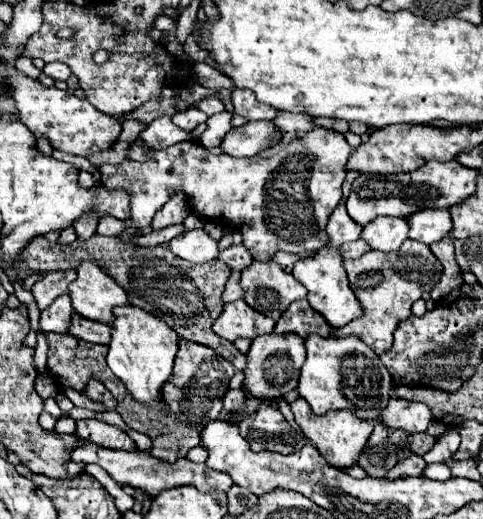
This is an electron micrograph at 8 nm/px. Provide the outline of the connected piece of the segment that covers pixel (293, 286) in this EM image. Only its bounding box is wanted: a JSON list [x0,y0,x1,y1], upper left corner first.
[239,260,307,320]

